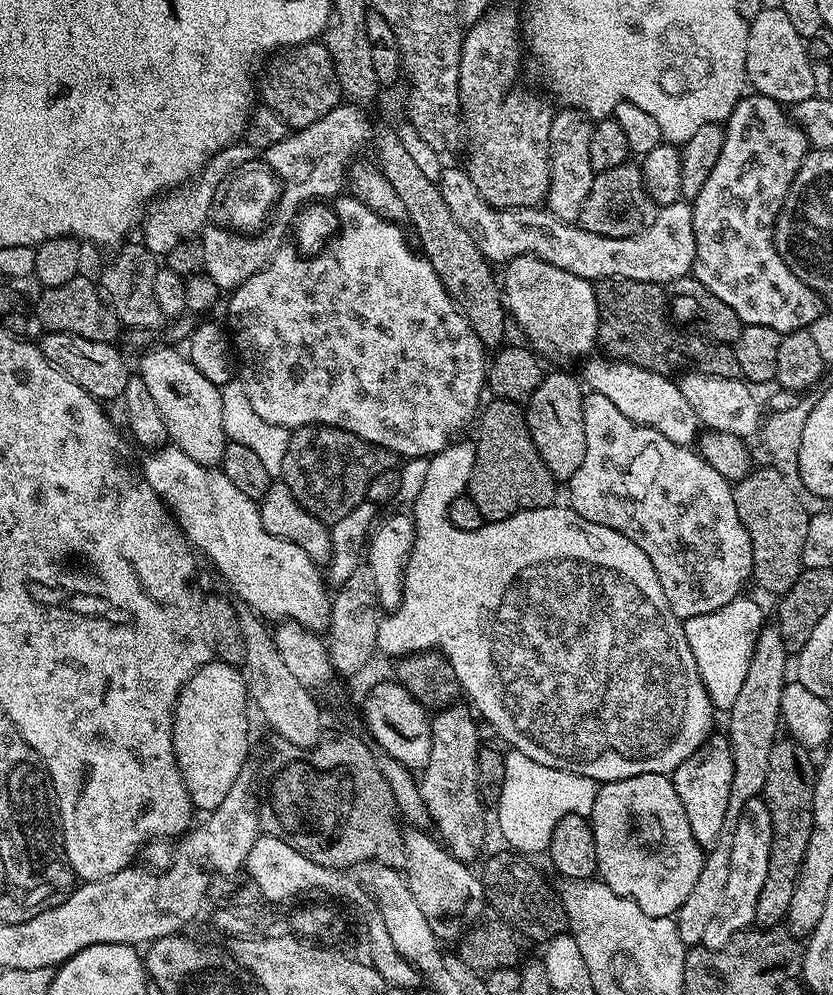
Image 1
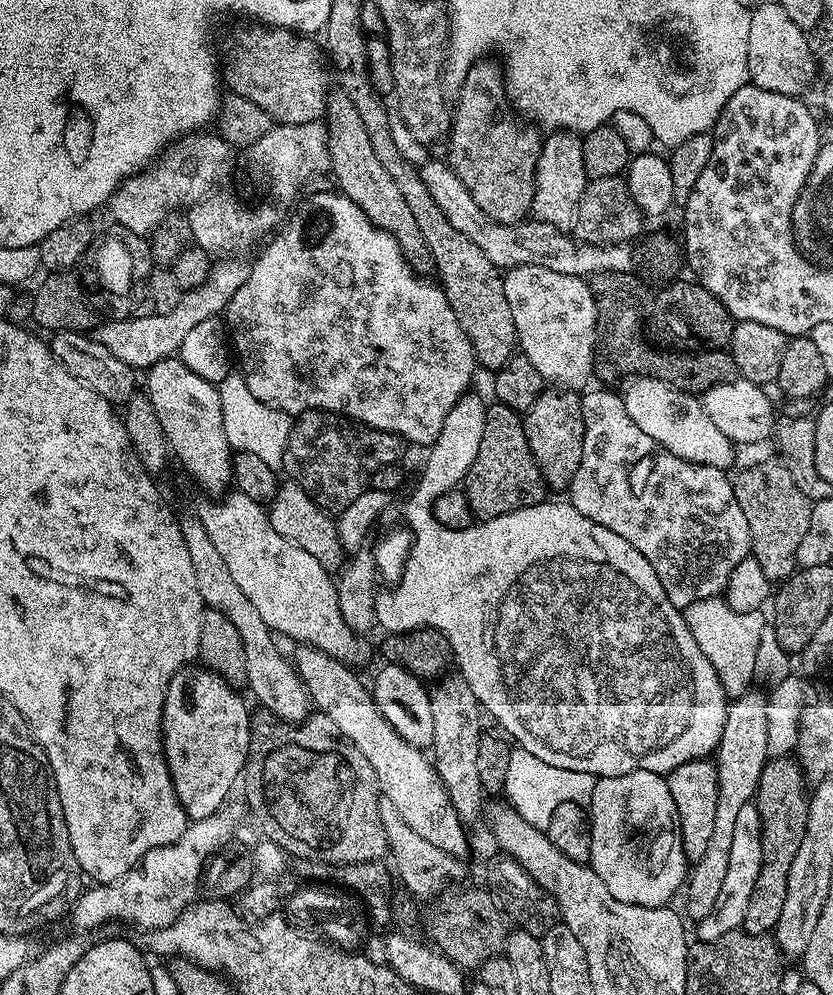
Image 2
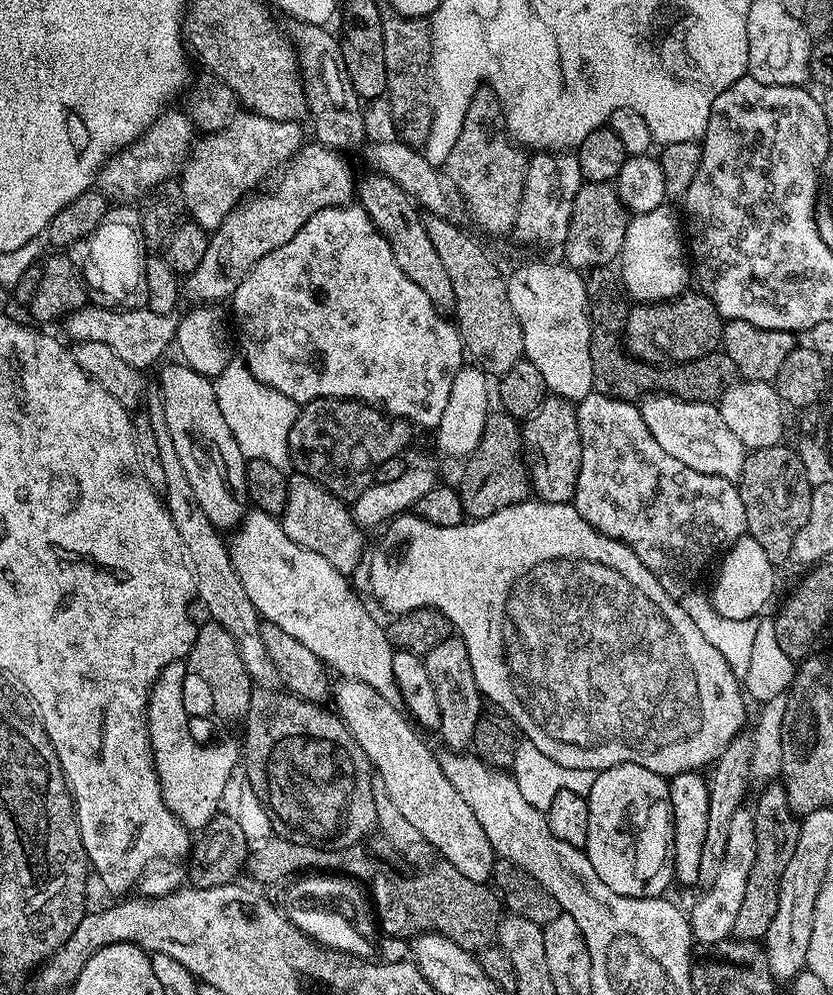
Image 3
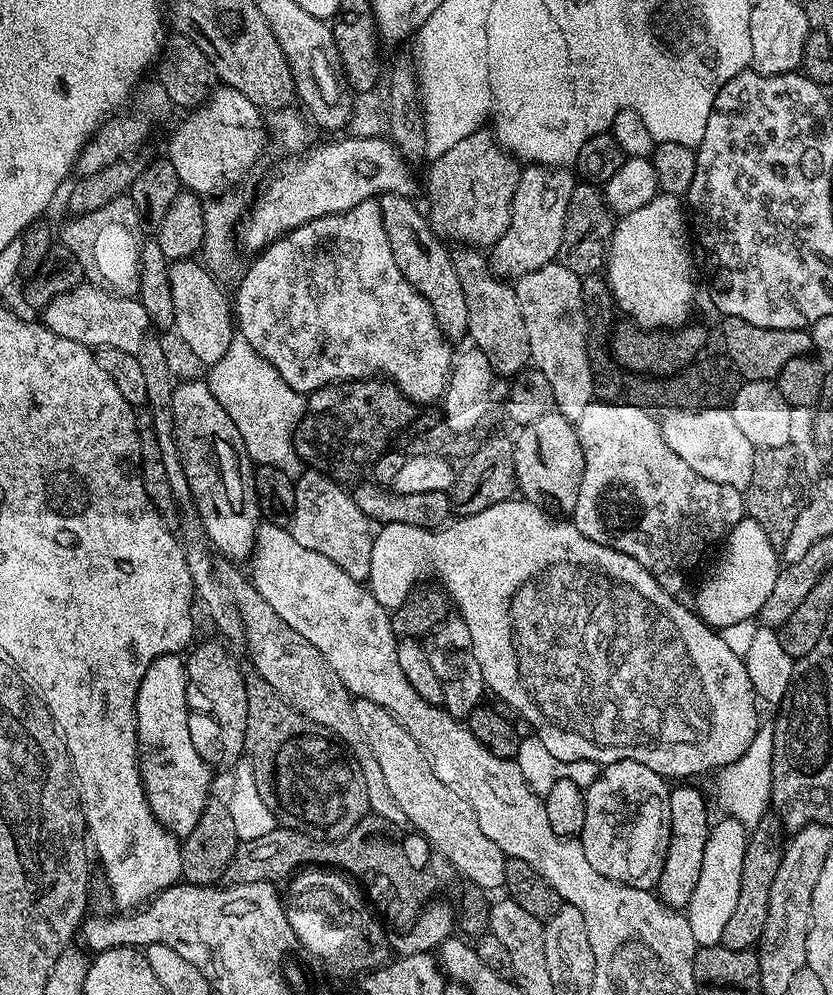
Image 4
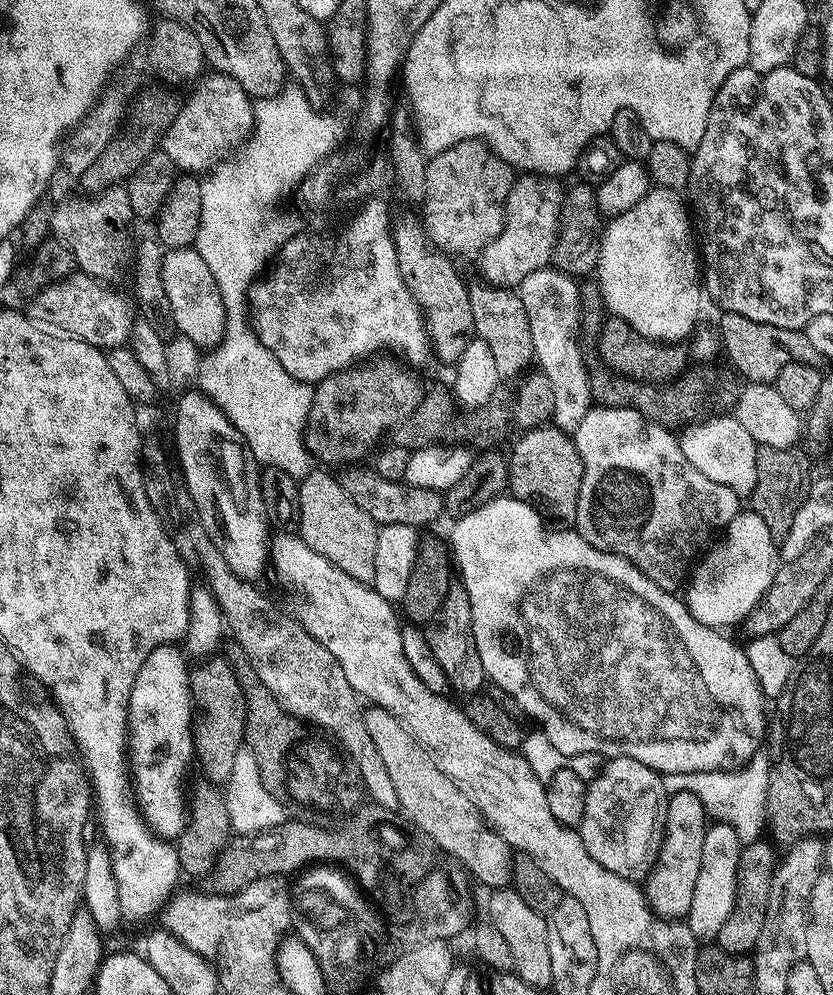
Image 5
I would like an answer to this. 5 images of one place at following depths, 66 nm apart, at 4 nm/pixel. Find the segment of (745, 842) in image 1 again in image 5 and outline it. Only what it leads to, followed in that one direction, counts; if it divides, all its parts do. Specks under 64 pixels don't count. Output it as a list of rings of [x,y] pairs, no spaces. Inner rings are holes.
[[[717,822],[707,825],[706,838],[702,838],[702,867],[698,869],[698,878],[694,881],[694,894],[686,917],[688,929],[694,933],[697,941],[715,941],[718,930],[722,930],[726,918],[730,918],[730,910],[734,908],[741,847],[730,825]]]

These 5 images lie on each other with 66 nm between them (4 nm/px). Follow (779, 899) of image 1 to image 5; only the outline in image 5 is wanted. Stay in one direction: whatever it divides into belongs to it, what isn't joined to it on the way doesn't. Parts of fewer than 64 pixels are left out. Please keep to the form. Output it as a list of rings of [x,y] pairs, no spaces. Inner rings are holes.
[[[764,838],[741,847],[734,908],[730,910],[730,918],[726,918],[722,930],[718,930],[714,941],[715,947],[732,956],[748,956],[755,952],[758,937],[762,935],[762,922],[766,922],[766,905],[770,903],[770,882],[778,864],[778,858],[774,856],[771,847],[773,848],[773,845]]]

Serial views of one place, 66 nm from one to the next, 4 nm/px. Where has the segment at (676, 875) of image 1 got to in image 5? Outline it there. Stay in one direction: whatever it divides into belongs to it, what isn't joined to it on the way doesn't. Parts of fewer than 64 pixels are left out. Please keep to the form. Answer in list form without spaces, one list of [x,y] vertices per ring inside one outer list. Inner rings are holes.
[[[613,756],[588,784],[586,810],[578,831],[582,846],[590,850],[590,858],[598,866],[606,866],[610,874],[643,882],[656,862],[658,829],[666,807],[661,773],[634,758]]]

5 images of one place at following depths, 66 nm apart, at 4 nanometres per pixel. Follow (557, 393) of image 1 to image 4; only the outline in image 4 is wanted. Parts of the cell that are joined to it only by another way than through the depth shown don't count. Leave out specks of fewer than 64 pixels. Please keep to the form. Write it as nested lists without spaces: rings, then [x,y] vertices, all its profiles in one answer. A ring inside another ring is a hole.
[[[553,410],[542,414],[538,422],[523,425],[519,432],[520,437],[515,437],[512,445],[519,495],[549,513],[571,514],[578,502],[584,473],[582,442],[576,433],[575,423]]]

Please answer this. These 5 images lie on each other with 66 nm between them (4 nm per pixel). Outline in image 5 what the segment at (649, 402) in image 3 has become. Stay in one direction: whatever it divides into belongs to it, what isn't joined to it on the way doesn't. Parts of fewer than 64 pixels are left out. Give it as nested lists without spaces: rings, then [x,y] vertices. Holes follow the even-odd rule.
[[[735,415],[715,416],[712,420],[702,420],[695,427],[685,427],[684,436],[679,437],[682,454],[706,478],[714,478],[714,482],[722,482],[722,486],[730,486],[741,498],[751,497],[754,486],[758,482],[758,466],[756,450],[758,445],[746,431],[746,426],[738,422]]]

